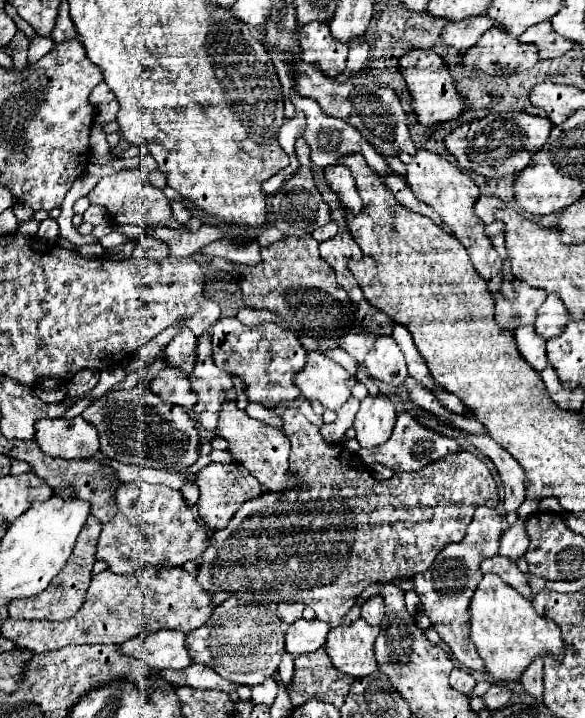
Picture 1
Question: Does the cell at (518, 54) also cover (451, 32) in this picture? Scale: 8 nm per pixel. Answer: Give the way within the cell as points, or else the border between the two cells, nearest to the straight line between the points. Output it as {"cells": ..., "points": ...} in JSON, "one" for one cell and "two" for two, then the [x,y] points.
{"cells":"two","points":[[464,54],[478,43],[484,33],[493,29],[496,25]]}

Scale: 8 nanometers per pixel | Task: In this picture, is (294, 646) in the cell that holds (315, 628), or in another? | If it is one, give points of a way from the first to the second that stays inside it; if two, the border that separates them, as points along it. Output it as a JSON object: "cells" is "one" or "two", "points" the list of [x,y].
{"cells":"one","points":[[303,639]]}

